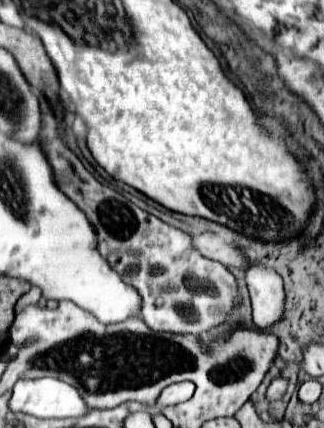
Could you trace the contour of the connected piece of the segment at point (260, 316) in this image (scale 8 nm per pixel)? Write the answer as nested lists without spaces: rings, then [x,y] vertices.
[[[251,264],[245,274],[253,308],[253,324],[257,330],[269,330],[281,322],[285,314],[283,280],[277,272],[267,270],[261,264]]]

